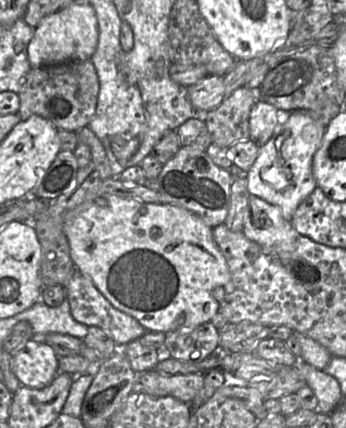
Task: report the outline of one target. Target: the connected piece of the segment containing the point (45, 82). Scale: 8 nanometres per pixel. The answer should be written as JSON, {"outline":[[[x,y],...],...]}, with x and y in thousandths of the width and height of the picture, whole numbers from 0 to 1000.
{"outline":[[[263,138],[173,152],[90,159],[55,215],[61,280],[110,269],[145,280],[168,301],[223,308],[272,271],[286,220],[286,187]]]}

